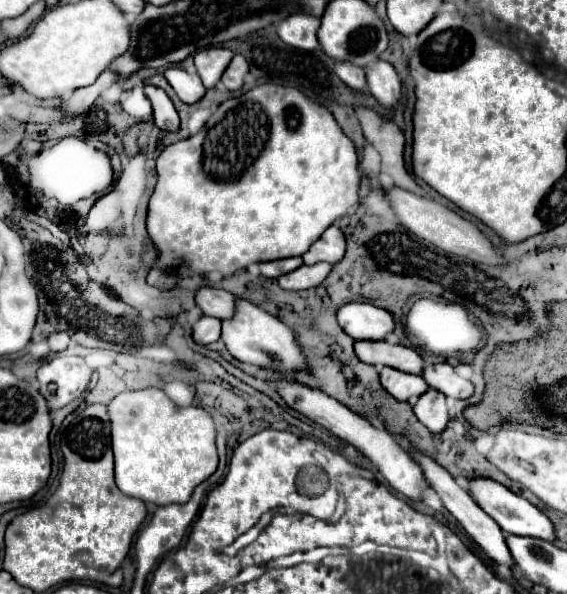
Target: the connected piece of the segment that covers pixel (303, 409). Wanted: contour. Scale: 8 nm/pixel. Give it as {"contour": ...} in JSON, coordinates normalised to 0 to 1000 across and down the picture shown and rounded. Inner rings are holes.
{"contour":[[[492,638],[492,641],[481,645],[481,652],[485,652],[485,658],[496,665],[496,672],[499,672],[513,689],[534,695],[541,705],[549,705],[549,709],[563,712],[566,719],[580,722],[587,732],[601,736],[605,742],[626,749],[647,773],[654,773],[654,776],[665,783],[668,796],[683,806],[683,813],[686,813],[693,823],[700,823],[704,830],[711,830],[714,837],[721,837],[721,840],[728,840],[728,843],[739,843],[739,840],[743,840],[743,823],[746,823],[746,820],[757,820],[757,816],[753,816],[753,810],[750,810],[750,803],[746,803],[739,783],[725,773],[725,766],[707,753],[707,746],[704,746],[693,732],[686,732],[679,722],[665,722],[665,719],[658,719],[651,709],[630,702],[630,699],[626,699],[619,689],[612,689],[605,678],[594,678],[594,672],[573,665],[573,662],[563,658],[563,655],[552,655],[552,652],[545,652],[545,648],[534,648],[534,645],[527,645],[527,641]]]}

